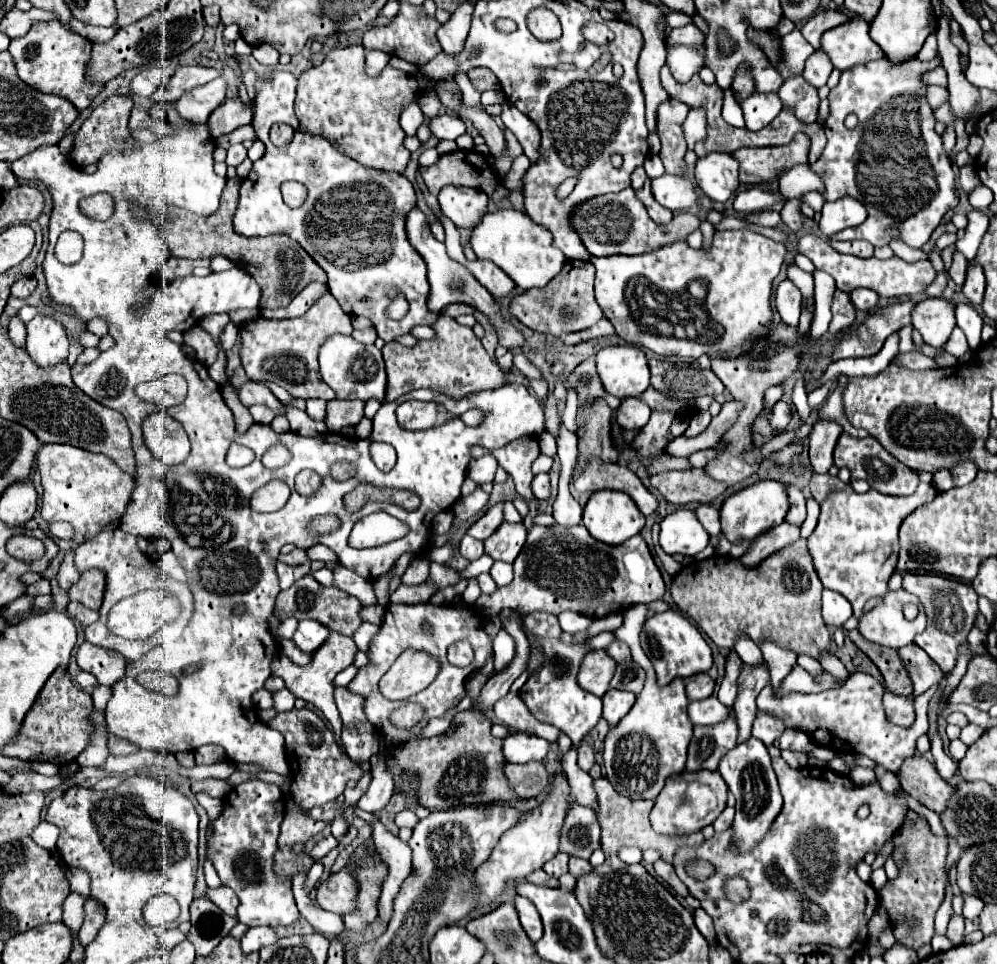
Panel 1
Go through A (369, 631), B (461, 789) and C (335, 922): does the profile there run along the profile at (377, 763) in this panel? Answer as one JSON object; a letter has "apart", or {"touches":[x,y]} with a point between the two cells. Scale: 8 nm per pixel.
{"A":"apart","B":{"touches":[389,769]},"C":"apart"}

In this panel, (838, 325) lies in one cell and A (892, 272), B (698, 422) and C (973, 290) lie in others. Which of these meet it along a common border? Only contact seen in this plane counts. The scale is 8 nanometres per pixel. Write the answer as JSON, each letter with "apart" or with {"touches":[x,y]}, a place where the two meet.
{"A":{"touches":[843,291]},"B":"apart","C":"apart"}

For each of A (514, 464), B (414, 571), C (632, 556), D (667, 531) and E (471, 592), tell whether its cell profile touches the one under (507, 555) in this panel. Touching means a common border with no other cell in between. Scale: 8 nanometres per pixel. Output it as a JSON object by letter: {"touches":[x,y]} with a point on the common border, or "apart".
{"A":"apart","B":"apart","C":{"touches":[522,547]},"D":"apart","E":"apart"}

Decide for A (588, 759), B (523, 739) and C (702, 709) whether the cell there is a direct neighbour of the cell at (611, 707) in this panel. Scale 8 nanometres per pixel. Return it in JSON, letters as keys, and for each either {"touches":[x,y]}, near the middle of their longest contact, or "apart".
{"A":"apart","B":"apart","C":"apart"}

